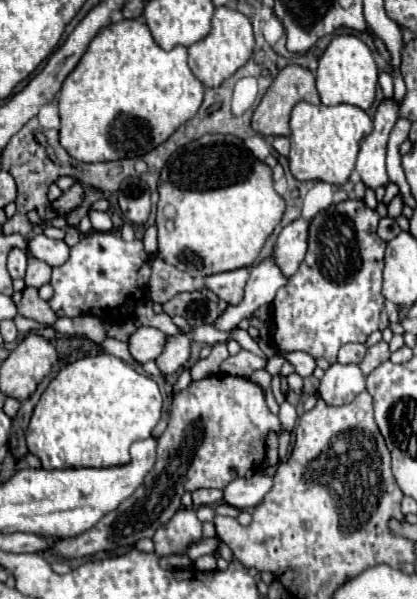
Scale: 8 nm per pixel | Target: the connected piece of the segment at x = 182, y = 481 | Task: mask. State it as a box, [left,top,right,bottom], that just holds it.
[49,374,283,560]

